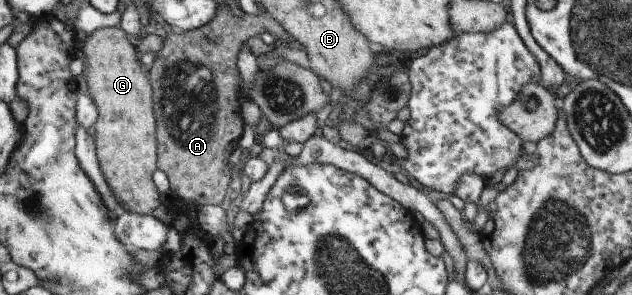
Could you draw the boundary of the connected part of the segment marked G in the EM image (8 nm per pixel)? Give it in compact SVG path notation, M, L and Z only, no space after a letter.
M119 27L94 30L82 48L86 65L79 84L90 94L98 110L93 140L104 182L123 211L151 215L161 202L152 181L157 156L155 120L151 87L135 53L136 49Z

